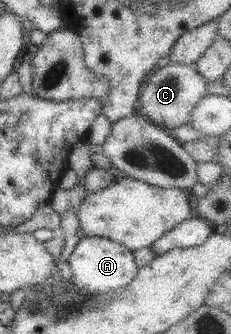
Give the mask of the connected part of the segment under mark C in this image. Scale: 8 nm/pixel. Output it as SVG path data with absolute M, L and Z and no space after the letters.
M169 64L152 72L143 84L136 112L153 124L176 128L189 123L192 111L207 94L208 82L194 65Z

